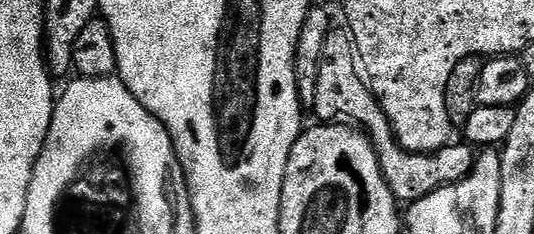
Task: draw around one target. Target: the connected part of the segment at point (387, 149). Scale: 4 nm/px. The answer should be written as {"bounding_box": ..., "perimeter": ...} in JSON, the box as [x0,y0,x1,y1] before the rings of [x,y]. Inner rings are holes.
{"bounding_box":[311,27,475,205],"perimeter":[[[334,27],[327,34],[327,42],[323,42],[323,58],[319,62],[319,86],[315,86],[315,102],[311,108],[312,111],[317,111],[318,117],[316,119],[318,121],[344,122],[350,126],[356,126],[369,137],[369,141],[373,143],[375,154],[379,158],[379,166],[383,170],[389,189],[398,202],[404,202],[406,205],[414,204],[419,198],[427,198],[427,194],[439,190],[443,186],[459,182],[464,176],[468,176],[469,171],[473,168],[475,152],[465,142],[460,142],[461,144],[450,143],[432,154],[409,152],[401,145],[397,140],[397,135],[393,133],[393,127],[383,110],[383,106],[375,98],[375,94],[365,83],[364,75],[359,71],[359,61],[355,55],[353,37],[349,35],[344,27]]]}

